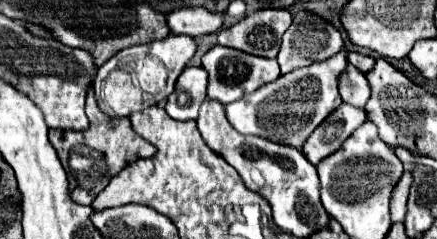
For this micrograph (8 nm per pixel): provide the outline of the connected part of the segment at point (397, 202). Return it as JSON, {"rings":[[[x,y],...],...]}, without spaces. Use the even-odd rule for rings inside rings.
{"rings":[[[405,170],[403,178],[399,182],[405,182],[405,188],[399,188],[399,184],[393,190],[393,196],[390,201],[390,214],[392,223],[404,222],[407,212],[407,196],[409,196],[409,188],[413,184],[413,174]],[[407,176],[407,178],[405,178]],[[409,180],[409,182],[407,182]],[[403,190],[403,192],[401,192]]]}

